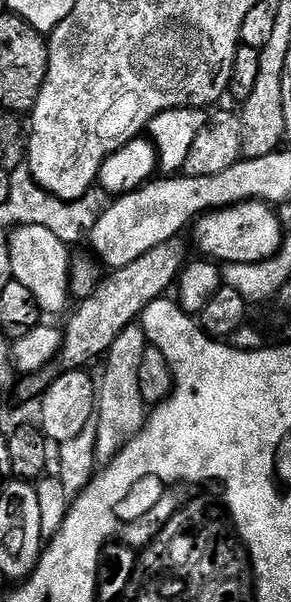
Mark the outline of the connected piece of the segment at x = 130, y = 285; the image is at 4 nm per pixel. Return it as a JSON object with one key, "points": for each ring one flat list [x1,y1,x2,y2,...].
{"points":[[173,240,158,244,156,248,151,248,144,256,139,256,138,260,134,260,132,264,127,264,126,267,113,269,107,277,100,282,96,291,84,301,81,301,73,312,72,319,68,322,68,327,63,327,63,342,58,355,59,369,65,370,83,370,95,358,103,359,108,352,108,349,114,344,114,340,128,325,135,323,137,319,143,315,144,310,151,302,165,297,169,293,168,289,177,285,178,279,181,276,181,271,186,266,184,260,184,246,180,240]]}

